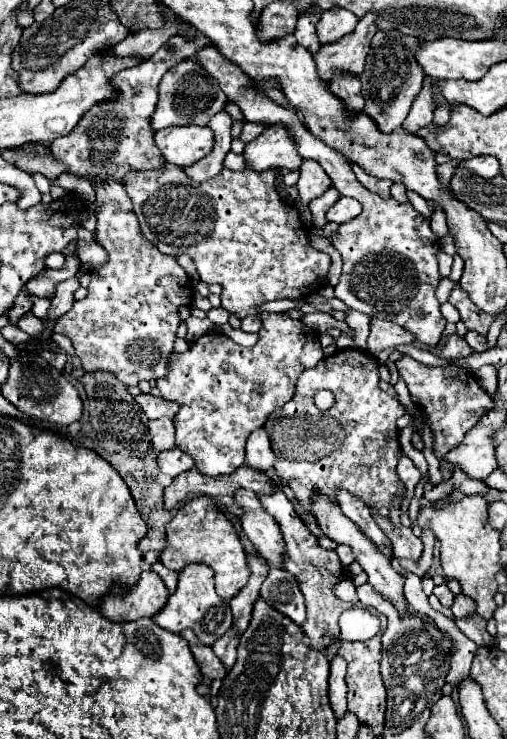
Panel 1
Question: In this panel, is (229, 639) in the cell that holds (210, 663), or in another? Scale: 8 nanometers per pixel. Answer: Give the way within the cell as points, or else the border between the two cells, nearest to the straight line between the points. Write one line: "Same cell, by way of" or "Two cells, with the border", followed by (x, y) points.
Two cells, with the border (211, 646), (213, 652), (220, 658), (220, 661), (222, 661), (224, 667), (228, 671)

